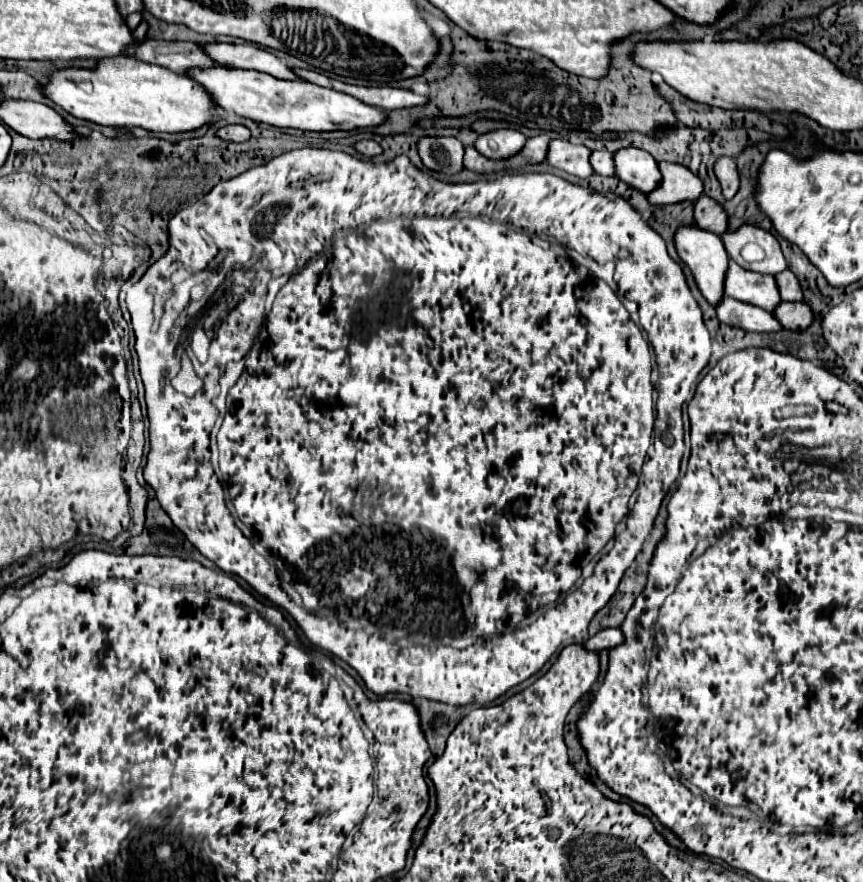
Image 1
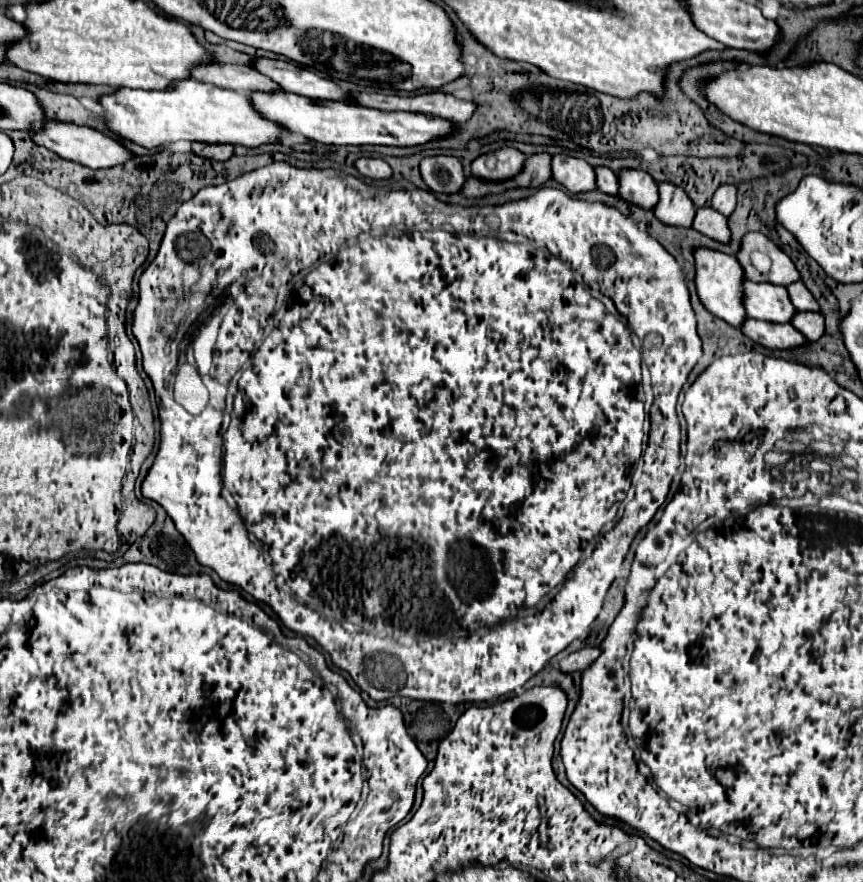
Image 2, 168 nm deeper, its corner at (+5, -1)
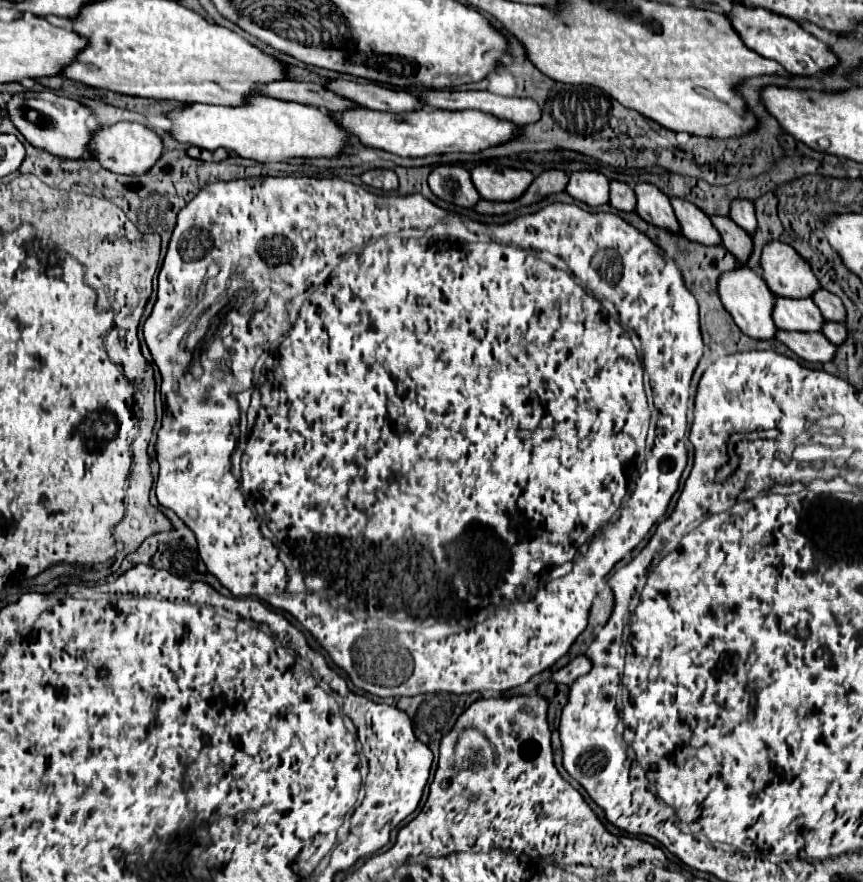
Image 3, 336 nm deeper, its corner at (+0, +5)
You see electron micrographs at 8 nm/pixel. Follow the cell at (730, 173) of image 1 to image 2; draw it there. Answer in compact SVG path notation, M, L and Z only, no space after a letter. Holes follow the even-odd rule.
M721 184L717 188L717 192L713 194L713 202L711 206L721 212L723 216L729 216L733 212L733 206L735 206L737 198L735 198L735 186L733 184Z

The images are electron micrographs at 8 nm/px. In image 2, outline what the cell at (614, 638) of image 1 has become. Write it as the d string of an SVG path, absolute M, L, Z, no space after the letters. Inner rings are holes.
M583 648L579 652L573 652L569 656L565 656L561 662L559 662L559 668L563 672L575 672L575 670L585 670L587 666L591 666L601 654L601 648Z

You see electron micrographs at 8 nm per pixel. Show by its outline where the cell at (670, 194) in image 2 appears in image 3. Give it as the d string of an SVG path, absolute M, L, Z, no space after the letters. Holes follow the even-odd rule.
M682 198L670 200L670 202L672 202L676 218L682 226L682 234L690 242L698 242L698 244L704 244L704 246L720 246L722 244L720 232L714 228L710 218L702 210L698 210L690 202L682 202Z

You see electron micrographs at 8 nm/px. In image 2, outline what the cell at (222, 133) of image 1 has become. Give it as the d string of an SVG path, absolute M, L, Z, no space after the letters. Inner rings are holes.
M193 142L193 152L213 160L229 160L233 156L233 144L207 144L207 142Z

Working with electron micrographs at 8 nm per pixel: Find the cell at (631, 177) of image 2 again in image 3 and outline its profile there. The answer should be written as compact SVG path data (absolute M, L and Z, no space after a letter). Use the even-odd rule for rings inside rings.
M638 184L634 188L638 204L636 204L636 214L644 218L648 224L656 228L664 228L672 234L682 236L682 230L678 226L678 220L674 216L670 198L666 198L656 186L650 184Z

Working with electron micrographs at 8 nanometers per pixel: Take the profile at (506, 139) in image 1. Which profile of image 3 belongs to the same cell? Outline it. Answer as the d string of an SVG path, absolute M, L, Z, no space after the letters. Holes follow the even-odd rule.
M476 166L470 174L480 196L490 202L518 200L534 180L534 176L526 170L496 166Z

